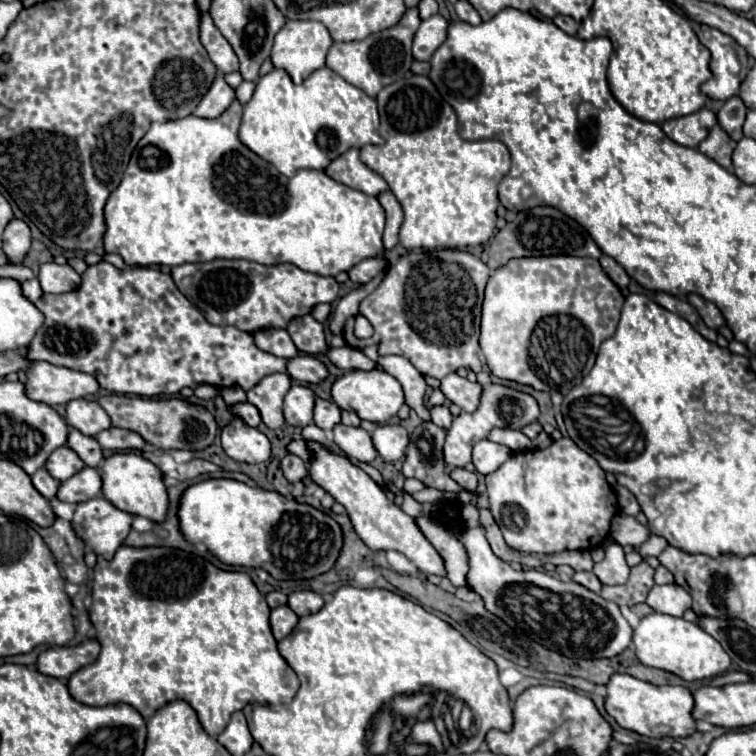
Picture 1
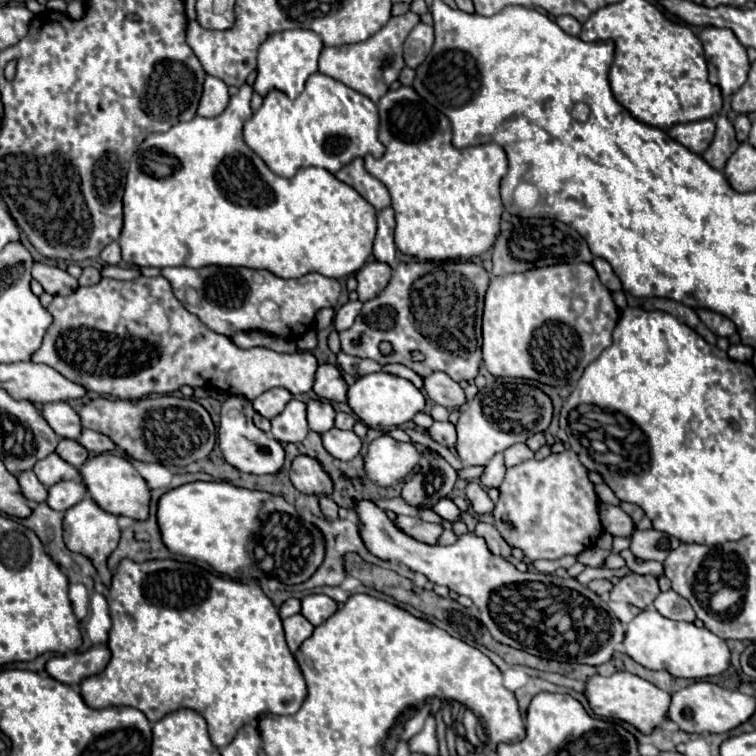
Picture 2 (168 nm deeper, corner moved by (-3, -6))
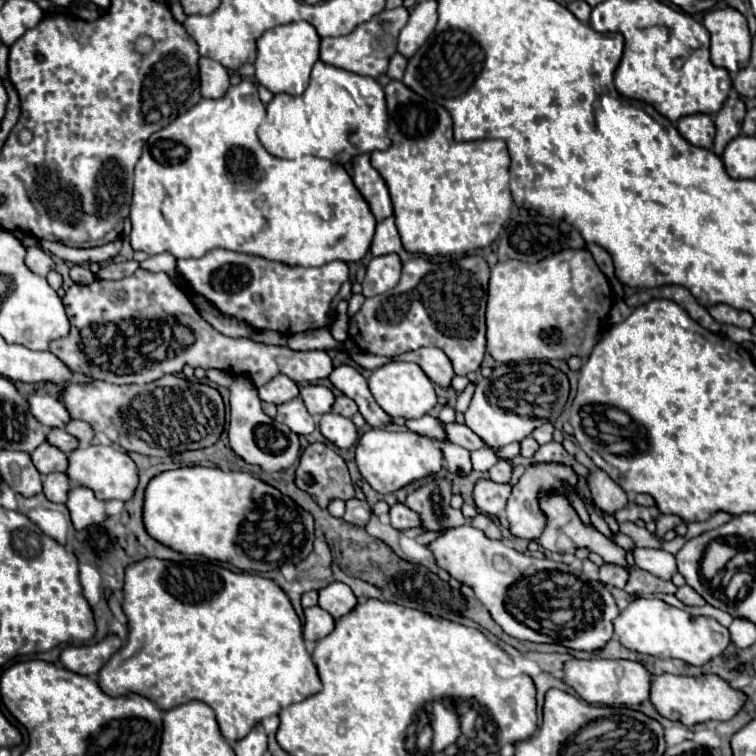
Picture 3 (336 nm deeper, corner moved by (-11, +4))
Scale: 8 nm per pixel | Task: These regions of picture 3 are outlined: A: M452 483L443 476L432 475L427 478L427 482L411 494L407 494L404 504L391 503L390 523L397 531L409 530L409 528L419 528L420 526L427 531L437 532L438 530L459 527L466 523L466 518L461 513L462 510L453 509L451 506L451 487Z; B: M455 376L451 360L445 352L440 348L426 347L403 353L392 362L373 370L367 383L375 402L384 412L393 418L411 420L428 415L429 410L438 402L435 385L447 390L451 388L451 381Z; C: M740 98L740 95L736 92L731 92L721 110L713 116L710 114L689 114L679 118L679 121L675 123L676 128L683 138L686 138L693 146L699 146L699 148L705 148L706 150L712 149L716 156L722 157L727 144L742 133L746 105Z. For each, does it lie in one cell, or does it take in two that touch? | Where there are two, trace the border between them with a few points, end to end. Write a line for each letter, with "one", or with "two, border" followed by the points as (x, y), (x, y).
A: two, border (404, 504), (408, 505), (421, 518), (422, 526)
B: two, border (396, 359), (413, 361), (436, 384)
C: two, border (713, 116), (715, 135), (712, 148)

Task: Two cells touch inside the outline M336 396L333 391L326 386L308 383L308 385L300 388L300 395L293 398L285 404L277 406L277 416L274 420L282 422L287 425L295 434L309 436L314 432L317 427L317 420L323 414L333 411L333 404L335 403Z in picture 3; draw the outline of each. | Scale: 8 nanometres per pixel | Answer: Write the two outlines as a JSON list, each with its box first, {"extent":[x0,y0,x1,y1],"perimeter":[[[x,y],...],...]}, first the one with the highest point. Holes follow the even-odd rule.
[{"extent":[300,383,336,418],"perimeter":[[[308,383],[308,385],[300,388],[300,395],[305,401],[307,411],[316,418],[333,411],[336,396],[326,386]]]},{"extent":[274,395,318,436],"perimeter":[[[299,395],[293,400],[277,406],[277,416],[274,420],[287,425],[295,434],[309,436],[317,427],[318,418],[307,411],[305,401]]]}]

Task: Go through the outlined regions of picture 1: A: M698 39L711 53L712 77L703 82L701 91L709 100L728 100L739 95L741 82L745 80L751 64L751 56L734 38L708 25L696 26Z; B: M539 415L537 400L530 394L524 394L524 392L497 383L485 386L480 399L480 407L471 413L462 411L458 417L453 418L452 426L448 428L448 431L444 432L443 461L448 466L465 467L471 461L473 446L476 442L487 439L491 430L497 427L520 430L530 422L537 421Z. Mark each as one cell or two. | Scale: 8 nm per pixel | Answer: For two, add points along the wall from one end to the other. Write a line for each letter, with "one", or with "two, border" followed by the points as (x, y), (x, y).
A: one
B: one

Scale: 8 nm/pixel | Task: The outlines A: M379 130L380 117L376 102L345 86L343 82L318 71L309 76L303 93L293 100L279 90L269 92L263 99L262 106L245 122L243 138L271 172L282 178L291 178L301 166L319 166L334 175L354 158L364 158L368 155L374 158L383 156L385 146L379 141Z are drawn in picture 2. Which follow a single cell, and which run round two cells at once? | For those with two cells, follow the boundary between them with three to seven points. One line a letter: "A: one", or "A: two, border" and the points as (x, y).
A: one

